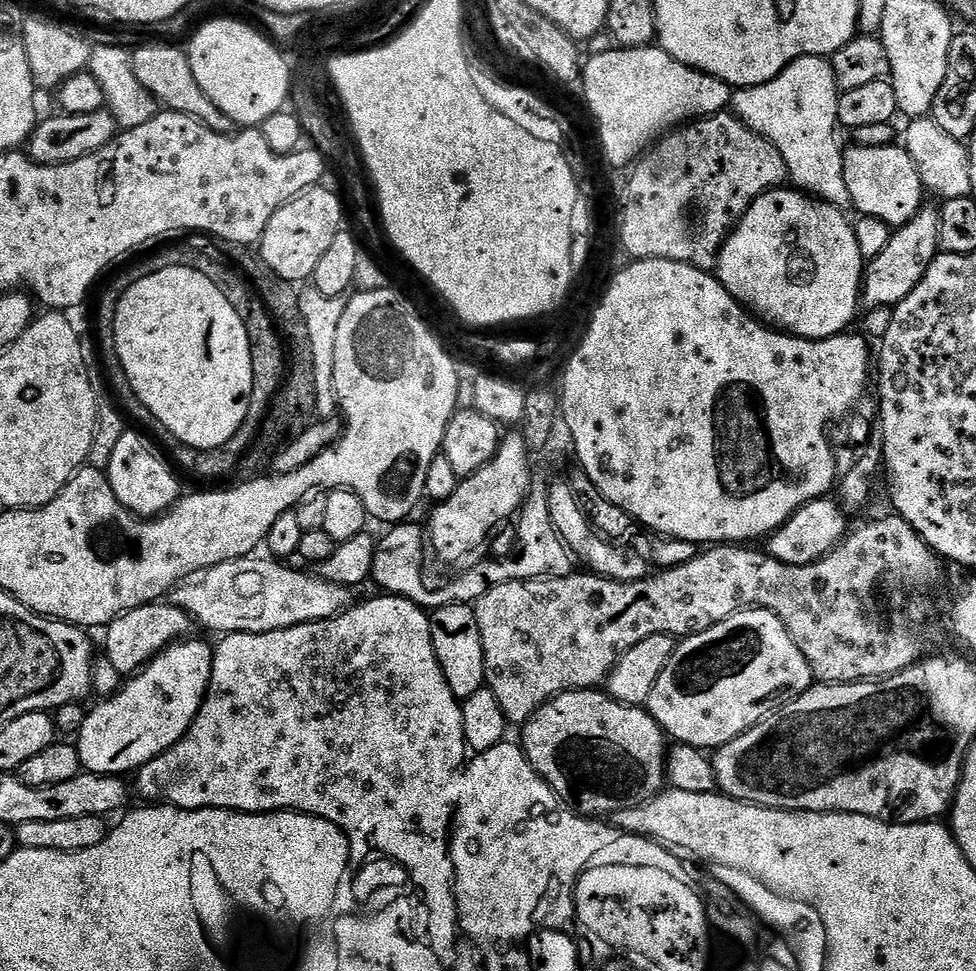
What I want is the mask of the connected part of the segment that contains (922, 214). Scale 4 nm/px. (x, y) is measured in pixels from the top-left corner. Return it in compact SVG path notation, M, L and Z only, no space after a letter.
M921 206L900 228L891 233L892 237L884 244L884 249L876 257L867 261L864 270L864 282L862 285L862 300L868 308L890 308L901 304L922 282L926 270L934 262L934 258L940 252L938 242L938 222L940 221L940 209L933 206Z

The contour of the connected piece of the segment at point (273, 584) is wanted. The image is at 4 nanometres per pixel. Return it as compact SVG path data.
M276 558L256 559L231 560L208 568L205 572L196 572L172 589L171 603L192 617L199 627L201 624L219 634L262 634L286 630L290 626L322 622L342 614L354 603L351 588L331 584L314 574L307 576L296 568L287 568L284 565L287 563Z

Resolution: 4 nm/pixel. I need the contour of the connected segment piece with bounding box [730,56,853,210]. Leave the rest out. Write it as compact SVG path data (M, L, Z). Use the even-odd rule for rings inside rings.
M803 56L790 66L786 66L770 82L753 88L735 89L730 108L746 127L752 128L759 136L766 138L782 154L791 183L797 189L803 190L809 196L825 200L835 208L848 210L853 207L853 202L850 190L846 190L842 144L836 141L840 94L831 63L823 56Z

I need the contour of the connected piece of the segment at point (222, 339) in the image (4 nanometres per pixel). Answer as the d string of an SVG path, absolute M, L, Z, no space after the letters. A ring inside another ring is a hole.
M169 266L166 270L158 270L138 282L134 282L134 286L127 288L120 296L116 307L114 338L111 347L116 349L116 360L123 366L134 394L138 394L138 398L146 406L146 410L150 410L150 414L154 414L154 418L158 418L158 422L162 422L162 426L166 426L166 430L170 430L170 434L186 446L202 450L220 448L226 442L230 442L230 438L234 438L234 434L238 434L242 422L246 422L246 414L250 410L250 398L254 390L254 366L250 362L250 338L239 310L230 306L226 294L222 294L222 290L218 290L218 286L214 286L214 282L210 282L210 278L206 278L206 274L186 266Z

